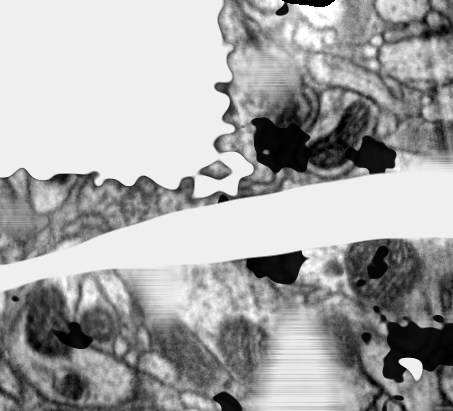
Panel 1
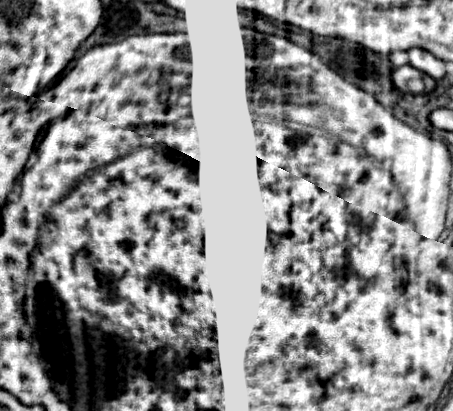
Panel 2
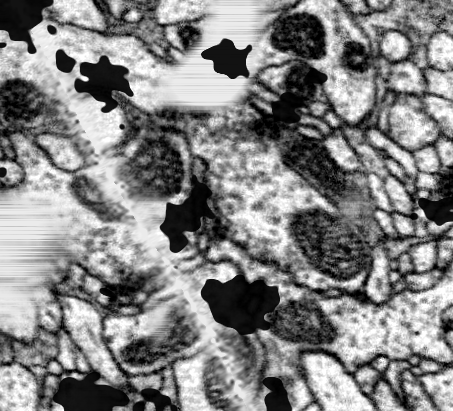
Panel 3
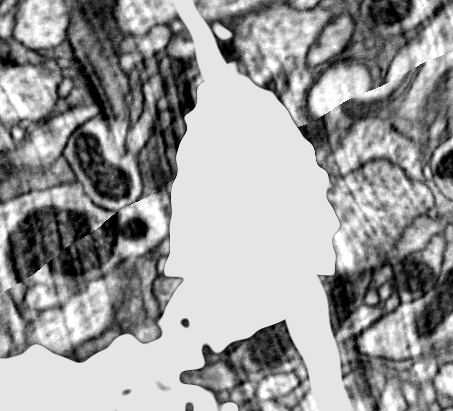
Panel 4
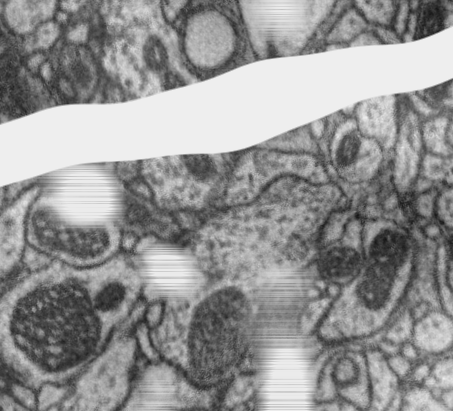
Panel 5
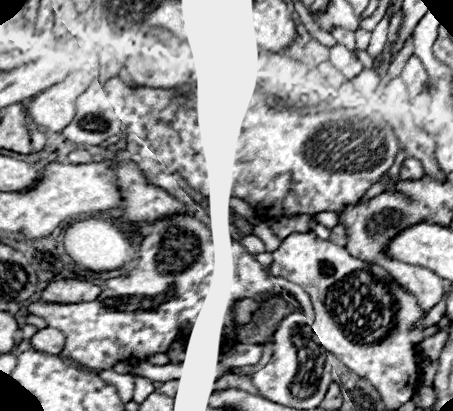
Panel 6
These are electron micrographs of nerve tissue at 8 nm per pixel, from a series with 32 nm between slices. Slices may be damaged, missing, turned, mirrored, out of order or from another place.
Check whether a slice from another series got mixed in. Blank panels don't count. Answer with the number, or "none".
2

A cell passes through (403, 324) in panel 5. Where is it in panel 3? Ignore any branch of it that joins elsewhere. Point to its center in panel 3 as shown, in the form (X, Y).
(406, 76)

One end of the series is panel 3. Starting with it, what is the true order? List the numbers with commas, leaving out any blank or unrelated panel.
3, 1, 6, 4, 5

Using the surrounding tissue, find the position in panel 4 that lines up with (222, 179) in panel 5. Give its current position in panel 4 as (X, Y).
(326, 144)

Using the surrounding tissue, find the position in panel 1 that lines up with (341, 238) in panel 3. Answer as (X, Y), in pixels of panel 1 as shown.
(247, 365)

